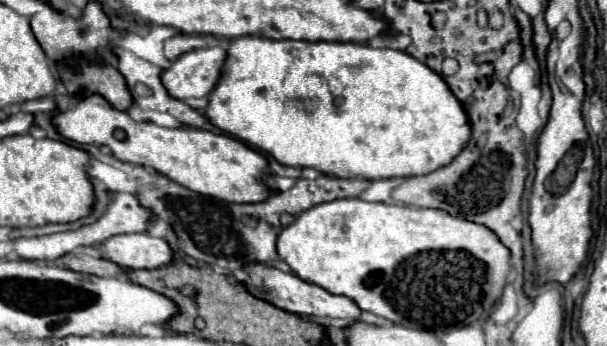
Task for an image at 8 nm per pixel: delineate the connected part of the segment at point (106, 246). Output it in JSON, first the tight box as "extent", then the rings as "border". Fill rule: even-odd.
{"extent":[96,232,172,270],"border":[[[146,232],[112,236],[96,246],[104,258],[138,270],[138,268],[164,268],[172,264],[172,248],[164,238],[154,238]]]}

